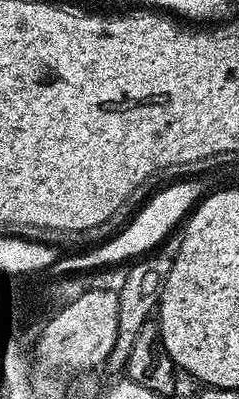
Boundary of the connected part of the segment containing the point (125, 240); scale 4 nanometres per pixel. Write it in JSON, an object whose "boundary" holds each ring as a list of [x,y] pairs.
{"boundary":[[[182,179],[164,186],[165,189],[161,191],[159,189],[154,192],[141,207],[143,209],[135,217],[133,215],[121,231],[101,244],[60,256],[51,266],[50,274],[60,277],[94,271],[123,263],[125,259],[132,260],[152,252],[154,250],[152,248],[157,246],[170,233],[171,229],[175,227],[177,229],[188,213],[202,200],[207,191],[203,181],[201,179]]]}

